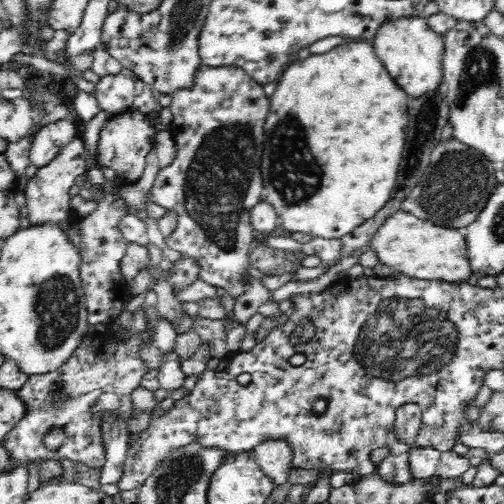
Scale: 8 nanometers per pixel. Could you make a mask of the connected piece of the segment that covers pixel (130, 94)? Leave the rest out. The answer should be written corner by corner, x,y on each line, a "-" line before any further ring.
123,73
106,74
94,84
94,96
100,110
110,112
111,117
128,112
133,106
135,84
132,76

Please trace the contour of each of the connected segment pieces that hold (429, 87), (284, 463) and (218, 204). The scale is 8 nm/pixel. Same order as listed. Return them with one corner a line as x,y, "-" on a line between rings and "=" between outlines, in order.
402,17
381,25
371,42
378,58
396,80
396,84
408,96
424,96
432,93
443,82
444,41
441,34
434,32
424,17
=
268,438
253,448
257,464
273,478
274,482
284,484
293,468
294,451
288,438
=
202,64
192,89
177,90
171,94
170,132
176,144
176,157
169,166
159,170
151,190
152,203
178,213
178,225
166,238
166,245
198,262
201,266
201,279
218,286
219,291
225,290
232,298
242,296
252,280
252,276
246,273
248,264
251,264
248,252
255,245
255,228
251,222
250,210
261,202
265,122
272,108
271,98
264,93
263,85
238,67
214,68

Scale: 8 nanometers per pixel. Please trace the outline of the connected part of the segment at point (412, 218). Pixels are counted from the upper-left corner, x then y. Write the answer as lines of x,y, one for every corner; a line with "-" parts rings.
409,211
394,212
370,240
371,253
395,273
420,280
466,281
472,275
463,231
436,226

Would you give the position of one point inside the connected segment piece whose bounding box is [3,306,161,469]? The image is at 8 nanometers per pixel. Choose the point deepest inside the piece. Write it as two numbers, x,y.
99,377

